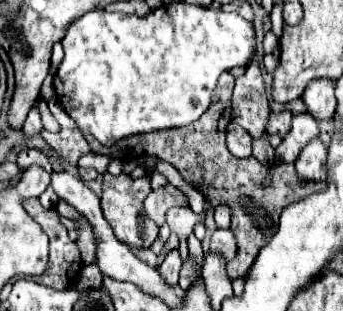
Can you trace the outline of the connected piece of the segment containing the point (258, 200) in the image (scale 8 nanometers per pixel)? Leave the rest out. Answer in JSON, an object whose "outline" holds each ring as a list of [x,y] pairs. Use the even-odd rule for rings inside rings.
{"outline":[[[223,73],[219,77],[219,87],[215,91],[211,109],[201,115],[199,123],[193,123],[189,127],[173,127],[167,131],[155,131],[151,135],[133,135],[131,139],[123,139],[113,147],[103,147],[93,136],[85,136],[95,153],[103,153],[113,159],[121,159],[121,161],[135,159],[141,153],[143,155],[149,153],[153,157],[165,159],[181,173],[181,177],[189,185],[195,183],[195,189],[205,199],[209,199],[211,207],[227,205],[231,209],[231,231],[235,233],[237,243],[241,245],[237,257],[227,263],[227,273],[231,279],[247,275],[259,249],[277,231],[281,209],[287,207],[287,203],[293,203],[293,199],[303,199],[303,195],[323,191],[323,181],[299,181],[293,163],[279,163],[277,167],[267,167],[255,157],[239,159],[229,153],[225,145],[225,133],[227,133],[227,125],[231,123],[233,85],[235,85],[235,77],[231,73]],[[267,177],[271,177],[271,183],[263,185]]]}

